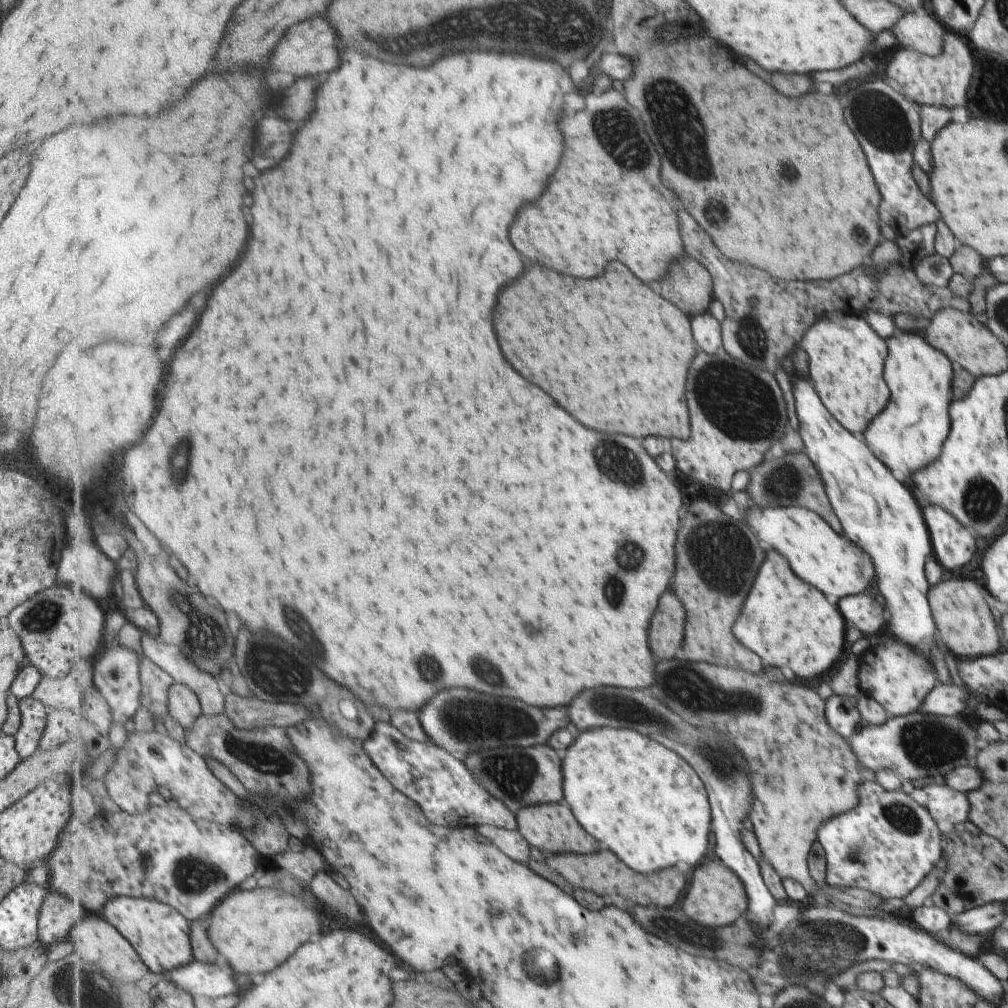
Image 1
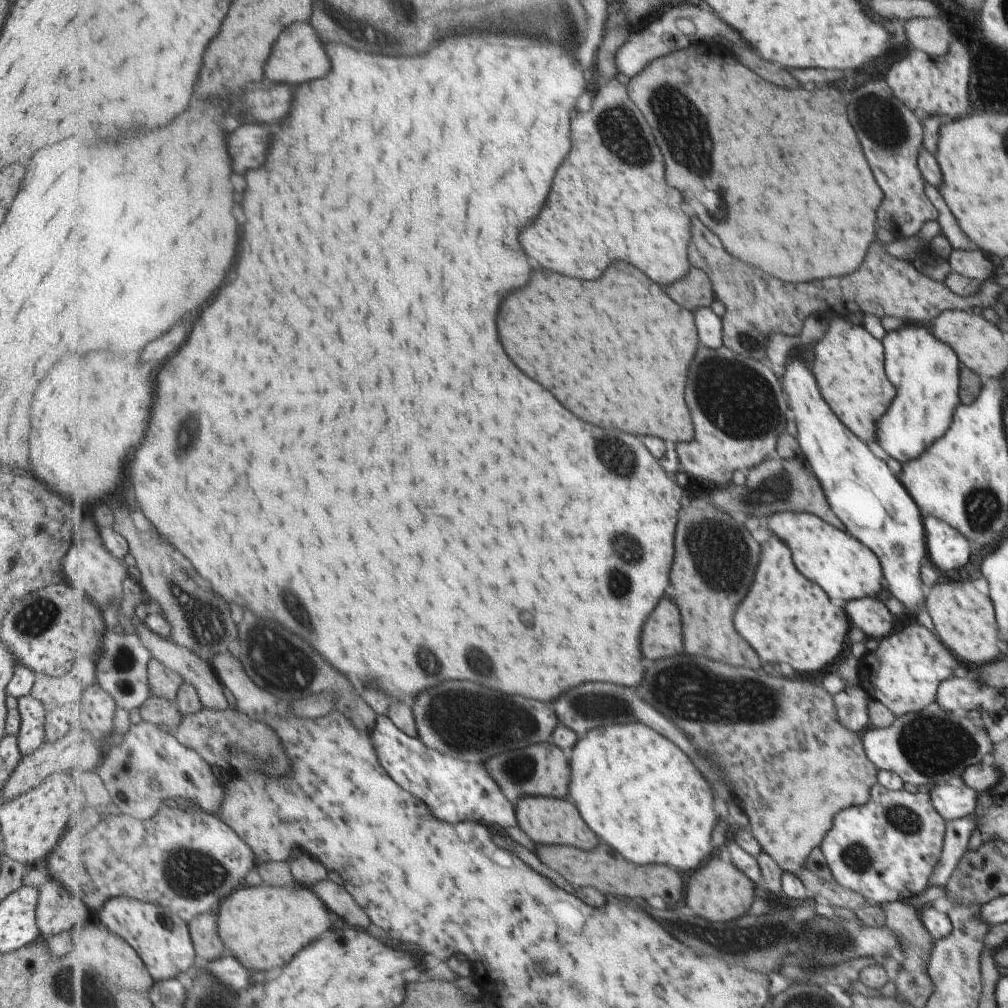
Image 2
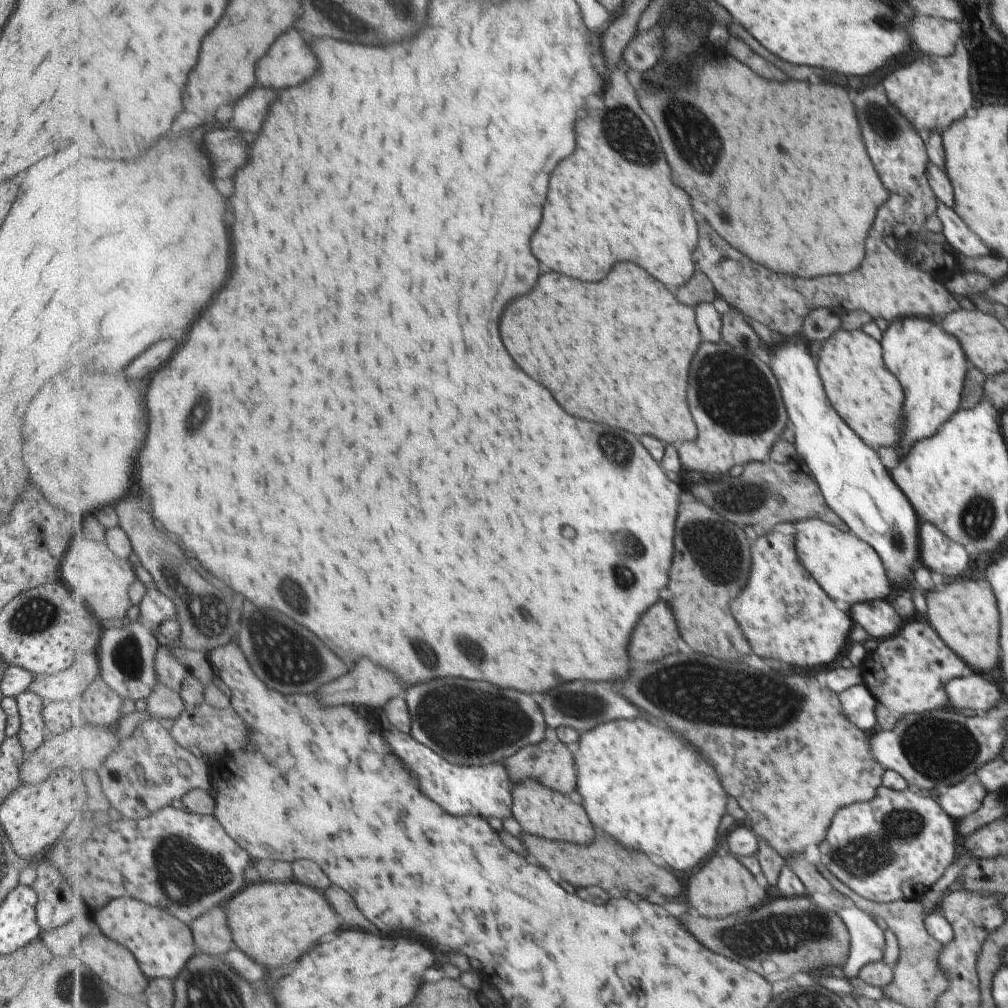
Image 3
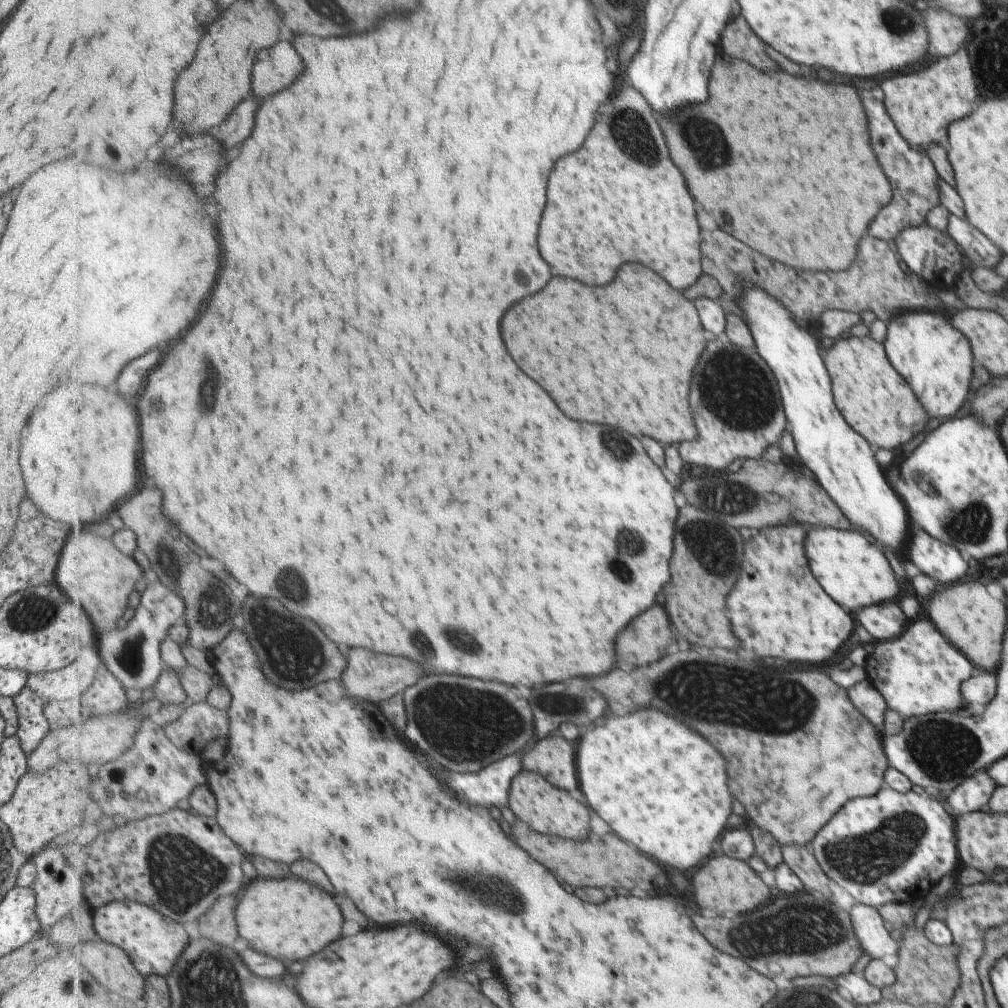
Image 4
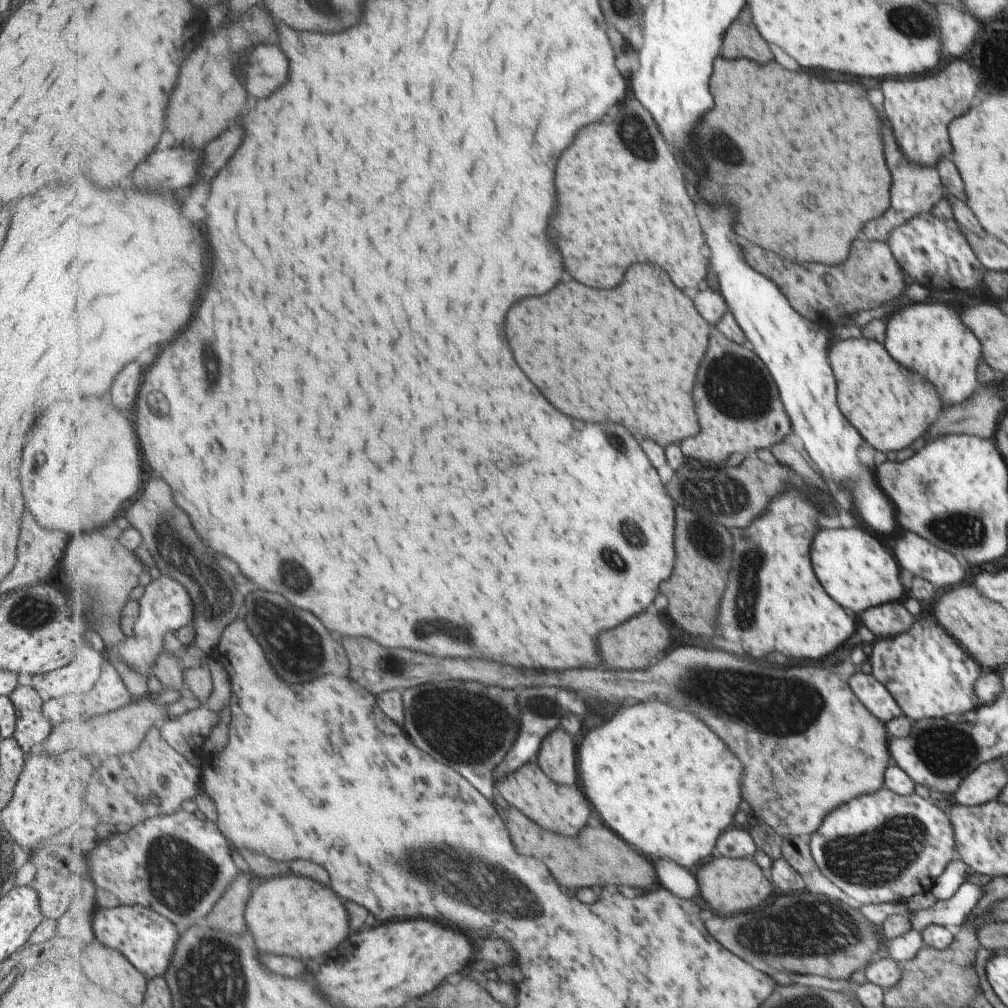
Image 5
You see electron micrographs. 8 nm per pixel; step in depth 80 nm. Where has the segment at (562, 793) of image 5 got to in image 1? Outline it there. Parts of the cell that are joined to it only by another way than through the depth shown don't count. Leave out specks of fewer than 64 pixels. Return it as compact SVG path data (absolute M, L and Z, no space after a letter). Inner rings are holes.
M545 803L526 806L516 814L518 830L529 841L530 846L536 847L543 854L575 852L593 854L599 850L599 842L579 824L571 806L567 804Z

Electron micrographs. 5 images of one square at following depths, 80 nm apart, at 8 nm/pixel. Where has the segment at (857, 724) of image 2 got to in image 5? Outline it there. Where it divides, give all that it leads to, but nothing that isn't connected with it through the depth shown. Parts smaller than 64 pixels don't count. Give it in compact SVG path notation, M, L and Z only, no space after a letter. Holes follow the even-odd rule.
M857 667L855 672L845 680L859 703L873 714L880 722L904 717L900 707L893 701L889 692L872 676L863 674Z

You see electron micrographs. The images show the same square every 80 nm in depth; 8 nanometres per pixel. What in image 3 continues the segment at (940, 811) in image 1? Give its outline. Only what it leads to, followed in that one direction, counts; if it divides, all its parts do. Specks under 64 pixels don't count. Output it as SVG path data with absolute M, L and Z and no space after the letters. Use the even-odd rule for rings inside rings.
M969 775L960 783L941 789L940 793L938 805L949 818L958 822L975 812L987 794L986 788L975 775Z

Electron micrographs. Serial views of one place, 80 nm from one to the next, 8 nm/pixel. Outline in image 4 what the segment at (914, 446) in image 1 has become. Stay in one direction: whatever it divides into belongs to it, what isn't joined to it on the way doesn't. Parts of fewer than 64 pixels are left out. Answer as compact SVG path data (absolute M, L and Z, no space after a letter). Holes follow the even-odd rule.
M939 310L903 311L886 323L882 341L884 353L893 368L901 370L913 386L920 403L928 412L928 419L953 416L970 392L972 366L975 363L973 346Z

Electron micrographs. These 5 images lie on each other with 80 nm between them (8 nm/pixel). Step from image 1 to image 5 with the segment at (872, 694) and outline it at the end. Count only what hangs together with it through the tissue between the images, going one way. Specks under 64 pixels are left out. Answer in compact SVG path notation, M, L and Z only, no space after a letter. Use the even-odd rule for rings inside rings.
M921 618L913 622L905 633L885 639L875 639L871 643L872 676L889 692L893 701L900 707L902 714L911 720L922 721L943 719L947 715L968 715L978 706L974 686L979 677L979 665L943 631L933 618Z

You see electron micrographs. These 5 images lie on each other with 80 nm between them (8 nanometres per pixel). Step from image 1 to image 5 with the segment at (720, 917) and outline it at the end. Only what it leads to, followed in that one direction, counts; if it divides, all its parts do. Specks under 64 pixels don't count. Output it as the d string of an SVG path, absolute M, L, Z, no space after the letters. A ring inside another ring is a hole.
M713 856L705 862L705 866L699 866L695 870L698 882L701 884L703 898L715 908L718 914L724 914L726 917L730 913L751 911L751 908L761 904L771 894L771 884L763 876L764 873L753 859L731 859L721 858L721 856Z

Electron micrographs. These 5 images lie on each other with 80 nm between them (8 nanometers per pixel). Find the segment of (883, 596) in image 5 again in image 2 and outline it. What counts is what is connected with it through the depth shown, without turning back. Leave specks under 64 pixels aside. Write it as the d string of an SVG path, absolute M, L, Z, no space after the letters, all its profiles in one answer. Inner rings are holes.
M781 513L765 518L769 530L789 546L792 558L797 560L797 570L811 582L817 582L829 598L855 600L863 596L875 596L881 590L881 570L871 550L859 544L853 536L825 524L811 514Z

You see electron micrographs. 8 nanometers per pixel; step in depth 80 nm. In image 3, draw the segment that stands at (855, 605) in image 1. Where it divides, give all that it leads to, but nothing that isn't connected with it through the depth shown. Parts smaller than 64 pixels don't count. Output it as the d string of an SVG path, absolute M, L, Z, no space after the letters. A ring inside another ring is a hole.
M885 599L863 602L861 606L851 606L854 624L859 624L868 638L879 641L892 637L900 628L901 618Z

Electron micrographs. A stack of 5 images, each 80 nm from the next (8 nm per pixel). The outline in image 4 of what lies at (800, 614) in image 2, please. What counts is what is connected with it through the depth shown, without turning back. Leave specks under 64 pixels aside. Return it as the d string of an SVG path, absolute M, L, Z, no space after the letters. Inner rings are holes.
M799 522L761 528L743 544L743 560L733 594L729 620L743 648L759 658L777 656L799 664L821 664L845 642L853 622L815 582L803 556L805 530ZM737 630L751 632L737 632Z

